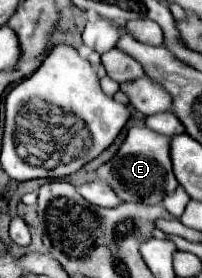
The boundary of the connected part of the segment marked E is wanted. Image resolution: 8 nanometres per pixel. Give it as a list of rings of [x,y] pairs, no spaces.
[[[130,127],[126,133],[124,143],[120,145],[118,153],[104,165],[96,169],[100,181],[106,181],[122,201],[142,201],[148,205],[162,203],[162,199],[178,187],[176,177],[172,173],[172,163],[168,157],[170,139],[150,131],[148,127]]]

